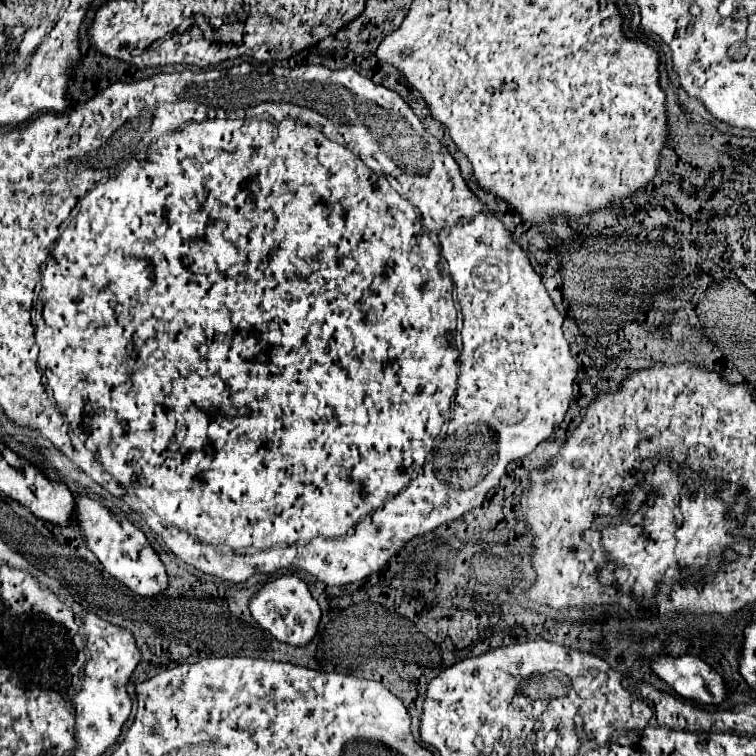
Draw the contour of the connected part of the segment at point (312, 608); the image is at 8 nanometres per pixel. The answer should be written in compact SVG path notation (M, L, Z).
M281 576L269 584L265 584L249 602L249 610L253 618L271 632L277 640L293 646L307 644L317 634L317 624L321 618L319 604L311 596L309 588L297 576Z

